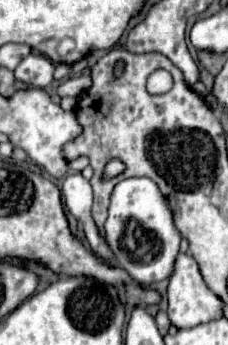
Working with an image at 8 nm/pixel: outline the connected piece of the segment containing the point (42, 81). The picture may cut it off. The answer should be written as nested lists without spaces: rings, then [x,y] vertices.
[[[32,52],[28,54],[18,66],[16,66],[16,78],[28,86],[34,88],[44,88],[54,80],[54,64],[50,62],[50,58]]]

